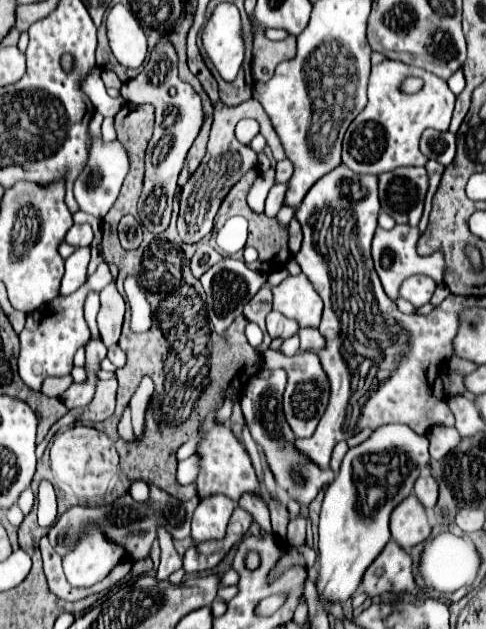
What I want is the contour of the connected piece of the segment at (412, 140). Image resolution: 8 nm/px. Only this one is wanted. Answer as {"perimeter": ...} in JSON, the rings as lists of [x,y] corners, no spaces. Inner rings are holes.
{"perimeter":[[[386,59],[372,67],[368,83],[368,105],[352,121],[342,145],[342,163],[354,173],[382,175],[398,167],[416,165],[424,167],[428,157],[420,151],[420,137],[426,127],[448,131],[456,95],[448,89],[448,83],[440,77],[412,67],[402,61]],[[408,77],[420,77],[424,81],[418,93],[404,93],[402,83]]]}

